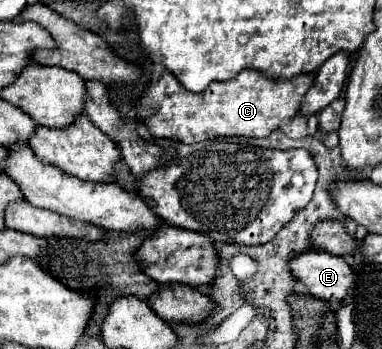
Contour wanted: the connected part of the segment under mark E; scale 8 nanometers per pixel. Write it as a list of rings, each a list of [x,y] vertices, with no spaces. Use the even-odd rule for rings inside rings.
[[[318,247],[292,253],[288,267],[290,273],[306,285],[310,295],[328,303],[342,301],[354,285],[354,275],[346,261]]]

